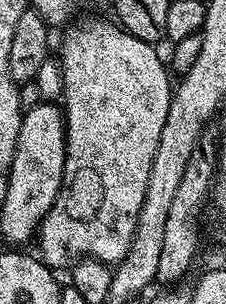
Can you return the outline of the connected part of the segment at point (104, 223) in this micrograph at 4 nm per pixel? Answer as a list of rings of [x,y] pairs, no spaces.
[[[110,18],[82,19],[66,28],[63,52],[57,55],[63,69],[61,106],[67,116],[67,156],[59,196],[37,232],[38,254],[52,269],[67,269],[86,258],[108,265],[123,262],[137,229],[149,169],[153,169],[157,141],[161,141],[161,129],[165,129],[173,98],[168,64],[157,57],[154,43],[133,37]]]

